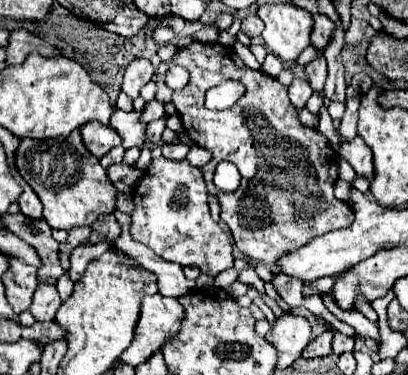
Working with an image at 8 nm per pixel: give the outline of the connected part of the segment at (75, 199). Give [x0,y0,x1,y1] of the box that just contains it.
[16,130,118,230]

